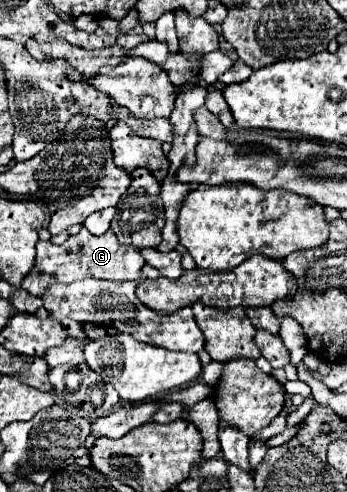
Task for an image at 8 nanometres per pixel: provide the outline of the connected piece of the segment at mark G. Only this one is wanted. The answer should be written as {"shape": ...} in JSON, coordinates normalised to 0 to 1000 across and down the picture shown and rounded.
{"shape":[[[248,461],[225,478],[207,478],[179,498],[150,494],[110,494],[104,498],[104,539],[69,563],[63,583],[86,600],[121,600],[150,575],[207,575],[242,563],[277,567],[317,567],[317,571],[375,571],[409,563],[415,522],[403,518],[398,502],[363,502],[340,494],[340,482],[311,470],[300,478],[265,478]]]}

